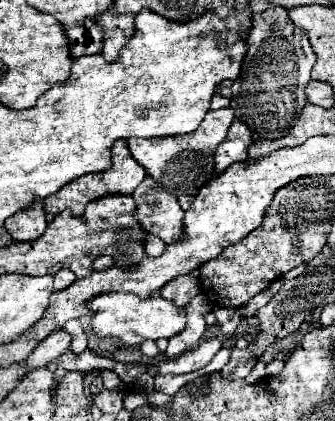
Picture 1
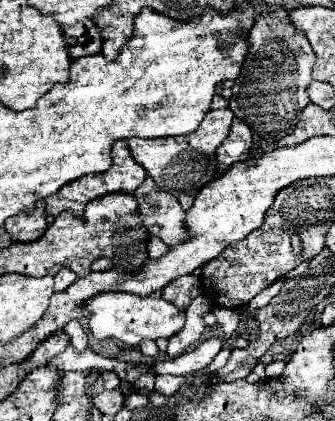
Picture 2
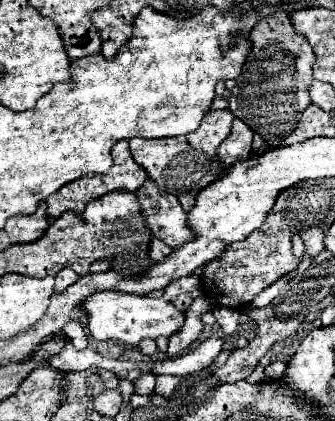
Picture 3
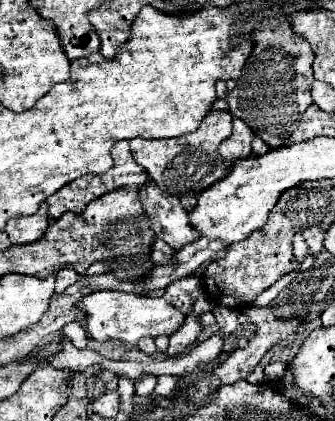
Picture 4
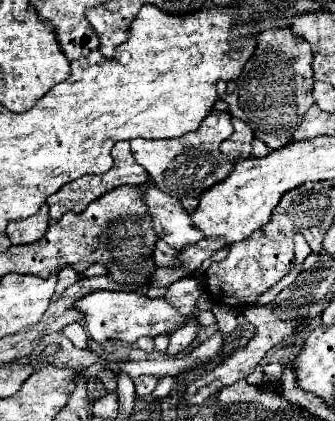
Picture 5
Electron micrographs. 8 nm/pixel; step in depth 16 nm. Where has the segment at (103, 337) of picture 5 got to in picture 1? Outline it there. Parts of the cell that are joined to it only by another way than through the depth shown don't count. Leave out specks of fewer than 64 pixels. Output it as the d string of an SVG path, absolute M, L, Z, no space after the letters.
M108 292L88 302L88 308L94 312L90 328L96 336L114 336L128 346L140 346L144 340L158 340L158 338L172 338L186 328L186 312L178 308L166 298L146 298L140 300L130 292Z

